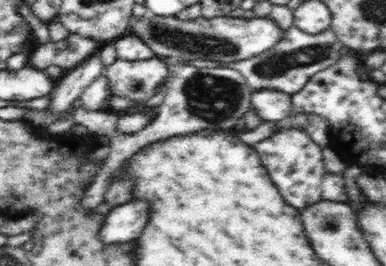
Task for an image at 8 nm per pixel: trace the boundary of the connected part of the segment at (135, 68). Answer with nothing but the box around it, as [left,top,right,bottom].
[104,56,169,102]

